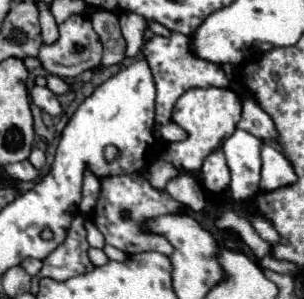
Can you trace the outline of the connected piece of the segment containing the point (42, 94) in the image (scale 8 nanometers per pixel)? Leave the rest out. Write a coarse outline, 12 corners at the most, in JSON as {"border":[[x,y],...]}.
{"border":[[48,87],[30,91],[34,105],[50,115],[62,113],[56,95]]}

